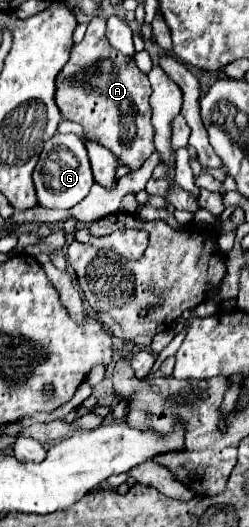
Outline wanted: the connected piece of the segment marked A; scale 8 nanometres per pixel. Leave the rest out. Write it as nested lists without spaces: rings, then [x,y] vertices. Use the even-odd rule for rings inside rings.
[[[92,18],[82,42],[72,48],[72,58],[56,76],[56,106],[62,118],[82,124],[84,138],[108,148],[120,164],[140,168],[154,148],[152,108],[148,104],[152,86],[144,72],[138,70],[132,58],[116,52],[106,36],[106,20]],[[106,64],[112,64],[106,68]]]

